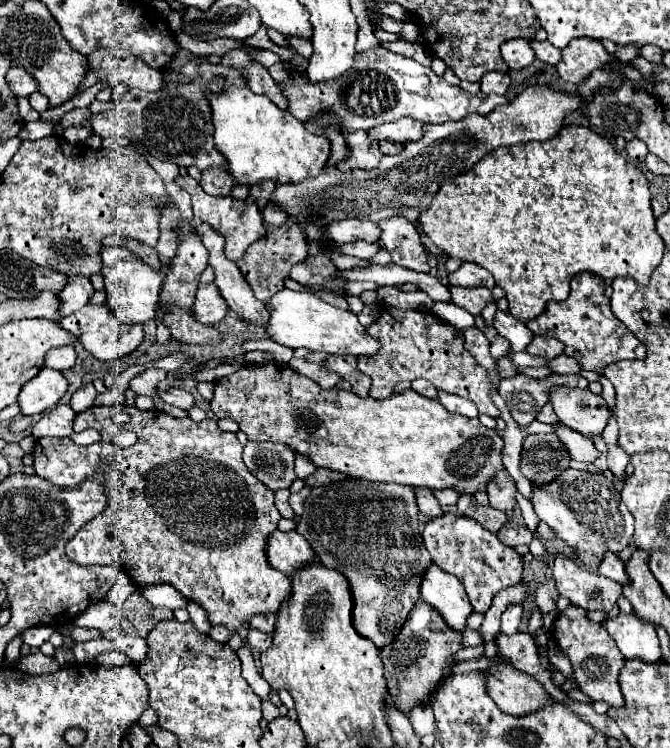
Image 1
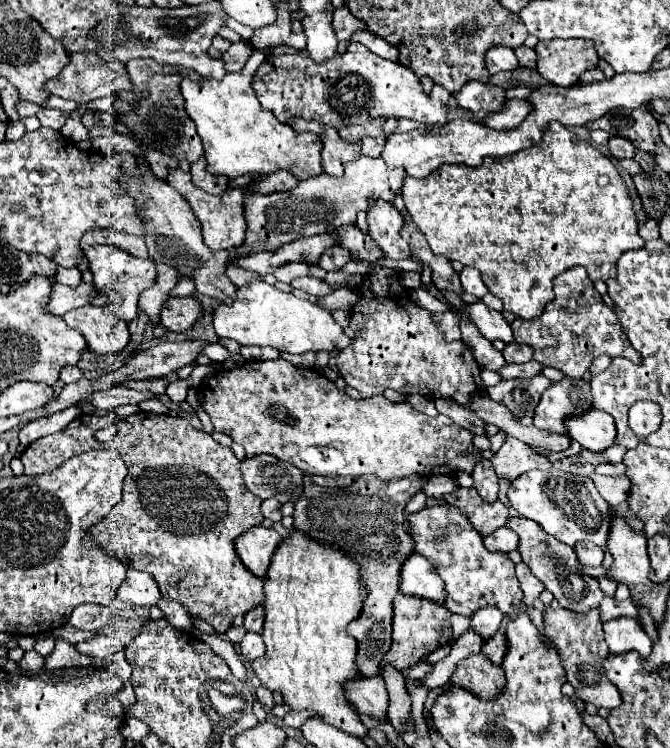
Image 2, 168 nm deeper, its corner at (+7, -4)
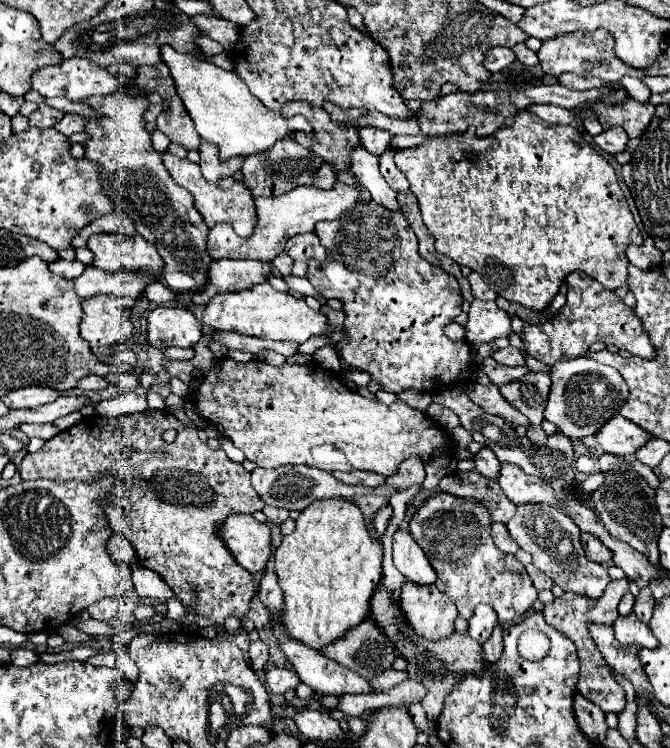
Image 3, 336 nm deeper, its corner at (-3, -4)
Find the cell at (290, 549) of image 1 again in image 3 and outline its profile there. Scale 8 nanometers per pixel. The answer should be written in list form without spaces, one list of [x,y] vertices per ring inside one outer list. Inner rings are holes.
[[[231,514],[217,526],[217,536],[239,566],[251,574],[265,570],[271,554],[271,534],[267,524],[257,522],[249,514]]]

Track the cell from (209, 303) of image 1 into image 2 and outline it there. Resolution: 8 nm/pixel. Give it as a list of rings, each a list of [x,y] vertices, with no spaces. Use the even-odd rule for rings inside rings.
[[[195,296],[169,298],[161,310],[161,326],[171,332],[189,330],[203,316],[203,306]]]

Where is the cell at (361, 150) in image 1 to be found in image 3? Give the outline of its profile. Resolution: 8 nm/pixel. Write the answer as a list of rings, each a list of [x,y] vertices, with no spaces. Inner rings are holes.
[[[289,102],[291,106],[287,112],[293,114],[303,114],[311,126],[313,134],[303,134],[303,132],[293,132],[291,138],[299,142],[305,148],[311,148],[317,156],[321,156],[325,162],[329,162],[333,168],[345,172],[347,164],[351,164],[351,148],[359,144],[359,136],[355,128],[343,128],[339,124],[329,122],[329,114],[323,109],[316,106],[305,106],[303,102]],[[326,112],[326,113],[325,113]],[[323,115],[323,118],[317,116]],[[325,117],[325,118],[324,118]]]

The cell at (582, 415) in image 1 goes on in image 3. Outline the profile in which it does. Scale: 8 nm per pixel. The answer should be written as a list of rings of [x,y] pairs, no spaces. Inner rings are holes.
[[[613,416],[595,436],[597,444],[611,454],[617,456],[633,456],[641,446],[645,446],[653,436],[633,424],[631,420],[619,416]]]

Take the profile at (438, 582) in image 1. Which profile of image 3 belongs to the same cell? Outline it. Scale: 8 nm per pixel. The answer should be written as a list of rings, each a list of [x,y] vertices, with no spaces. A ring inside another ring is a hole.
[[[399,528],[393,534],[393,562],[397,570],[415,584],[433,584],[437,580],[425,552],[411,538],[407,528]]]

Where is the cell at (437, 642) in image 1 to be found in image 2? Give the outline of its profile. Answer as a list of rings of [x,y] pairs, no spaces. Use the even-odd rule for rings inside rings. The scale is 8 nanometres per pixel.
[[[399,594],[393,606],[395,606],[395,610],[393,610],[393,644],[391,644],[391,650],[385,654],[385,658],[381,660],[381,670],[387,666],[393,666],[399,672],[405,672],[405,670],[413,668],[415,664],[423,662],[433,650],[437,650],[445,642],[453,640],[451,622],[449,622],[451,612],[441,608],[439,604],[433,604],[431,600],[421,600],[417,596]]]

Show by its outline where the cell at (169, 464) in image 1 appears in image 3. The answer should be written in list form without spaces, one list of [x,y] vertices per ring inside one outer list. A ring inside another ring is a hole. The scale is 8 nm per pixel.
[[[143,410],[117,418],[83,418],[79,424],[47,440],[41,450],[33,454],[29,452],[19,468],[23,480],[47,478],[59,484],[69,480],[93,482],[109,472],[115,476],[115,488],[111,498],[103,504],[105,516],[109,518],[113,532],[121,532],[131,540],[137,554],[137,564],[157,572],[185,606],[193,608],[201,616],[211,618],[215,626],[223,626],[225,618],[231,614],[243,618],[253,598],[253,576],[235,562],[227,546],[215,534],[215,526],[231,512],[253,514],[265,506],[259,500],[257,492],[251,488],[249,472],[243,468],[243,464],[231,462],[223,450],[215,452],[207,448],[207,442],[197,438],[195,428],[185,428],[167,410]],[[169,428],[179,430],[177,438],[171,444],[163,440],[163,432]],[[195,590],[199,596],[197,602],[193,600]]]

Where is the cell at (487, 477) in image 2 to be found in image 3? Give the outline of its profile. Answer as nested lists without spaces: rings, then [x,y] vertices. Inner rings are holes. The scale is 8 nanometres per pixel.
[[[481,448],[475,456],[473,456],[473,460],[475,460],[475,468],[483,474],[483,476],[487,476],[487,478],[497,478],[497,472],[499,472],[499,460],[497,460],[497,456],[493,454],[493,450],[491,448]]]

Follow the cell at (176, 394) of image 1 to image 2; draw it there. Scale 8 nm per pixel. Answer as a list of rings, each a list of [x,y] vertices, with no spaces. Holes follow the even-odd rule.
[[[115,386],[105,392],[95,392],[85,400],[101,410],[111,410],[111,408],[115,410],[121,404],[141,404],[143,400],[151,400],[151,398],[157,398],[157,394],[151,390],[131,390],[131,388]]]

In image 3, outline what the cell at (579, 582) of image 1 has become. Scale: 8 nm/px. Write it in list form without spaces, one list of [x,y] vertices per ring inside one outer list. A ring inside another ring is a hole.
[[[519,504],[515,516],[505,524],[511,538],[519,544],[521,550],[527,550],[533,556],[533,564],[547,574],[563,592],[575,592],[589,598],[599,598],[603,588],[609,584],[609,574],[601,564],[589,562],[585,558],[577,524],[565,516],[559,508],[549,504]]]

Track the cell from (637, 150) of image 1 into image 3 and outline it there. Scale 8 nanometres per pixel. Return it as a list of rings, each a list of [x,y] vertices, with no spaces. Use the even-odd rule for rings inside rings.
[[[613,126],[613,128],[607,128],[603,130],[601,134],[593,136],[593,142],[607,154],[617,154],[617,152],[623,152],[625,146],[627,146],[627,134],[623,132],[623,128],[619,126]]]

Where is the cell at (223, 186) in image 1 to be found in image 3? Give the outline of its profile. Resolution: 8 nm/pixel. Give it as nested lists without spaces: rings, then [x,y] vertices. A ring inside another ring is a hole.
[[[201,140],[199,144],[199,156],[201,156],[199,162],[201,172],[209,182],[219,182],[221,178],[233,176],[245,160],[243,156],[235,156],[233,160],[219,160],[219,150],[215,148],[215,144],[207,144],[205,140]]]

